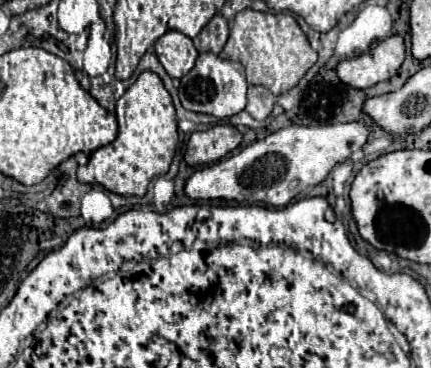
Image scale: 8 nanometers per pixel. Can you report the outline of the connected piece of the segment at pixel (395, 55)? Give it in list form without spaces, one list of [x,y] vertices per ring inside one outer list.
[[[391,35],[385,41],[377,43],[371,51],[353,59],[343,59],[335,71],[345,85],[353,89],[369,89],[381,81],[391,79],[401,67],[403,57],[405,57],[403,39],[399,35]]]

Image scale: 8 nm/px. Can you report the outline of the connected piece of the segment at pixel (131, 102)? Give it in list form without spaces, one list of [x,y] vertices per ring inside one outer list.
[[[143,71],[137,81],[117,101],[115,116],[119,123],[119,135],[113,143],[99,147],[89,155],[89,163],[77,169],[77,179],[89,185],[103,185],[117,195],[147,193],[147,185],[155,175],[165,175],[177,149],[177,117],[171,95],[163,87],[163,81],[153,71]]]

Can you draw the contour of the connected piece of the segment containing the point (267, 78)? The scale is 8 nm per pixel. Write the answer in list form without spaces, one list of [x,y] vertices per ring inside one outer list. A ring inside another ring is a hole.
[[[253,9],[237,13],[235,21],[231,23],[229,41],[219,53],[219,57],[233,61],[239,59],[247,71],[247,83],[263,85],[273,95],[281,95],[293,89],[299,83],[299,79],[307,73],[307,69],[317,61],[317,53],[311,49],[305,33],[301,31],[293,15],[261,13]]]

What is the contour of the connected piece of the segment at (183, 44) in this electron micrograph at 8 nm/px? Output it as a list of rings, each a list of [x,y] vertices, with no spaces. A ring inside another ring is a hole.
[[[167,31],[163,37],[159,37],[155,43],[155,53],[173,79],[181,79],[185,73],[189,73],[199,55],[193,41],[179,31]]]

